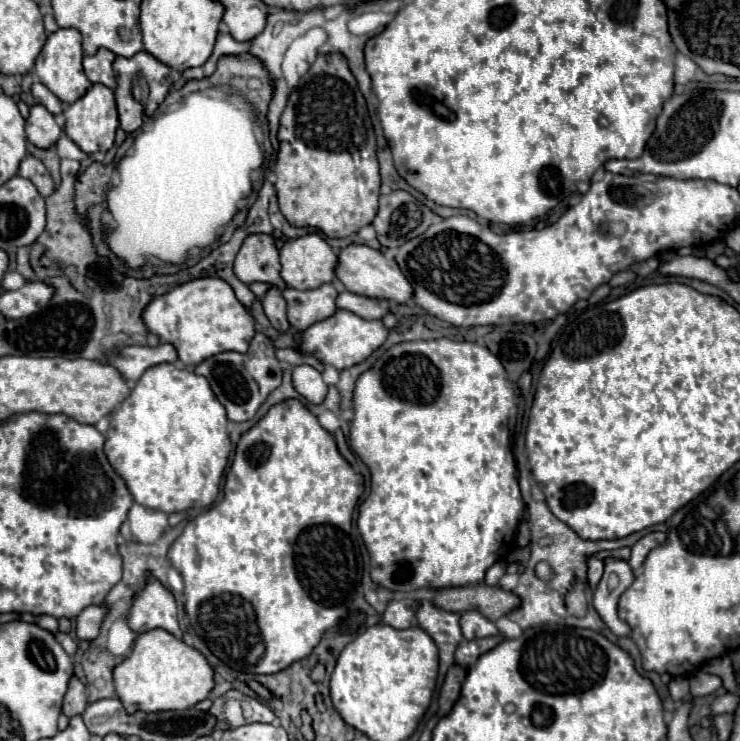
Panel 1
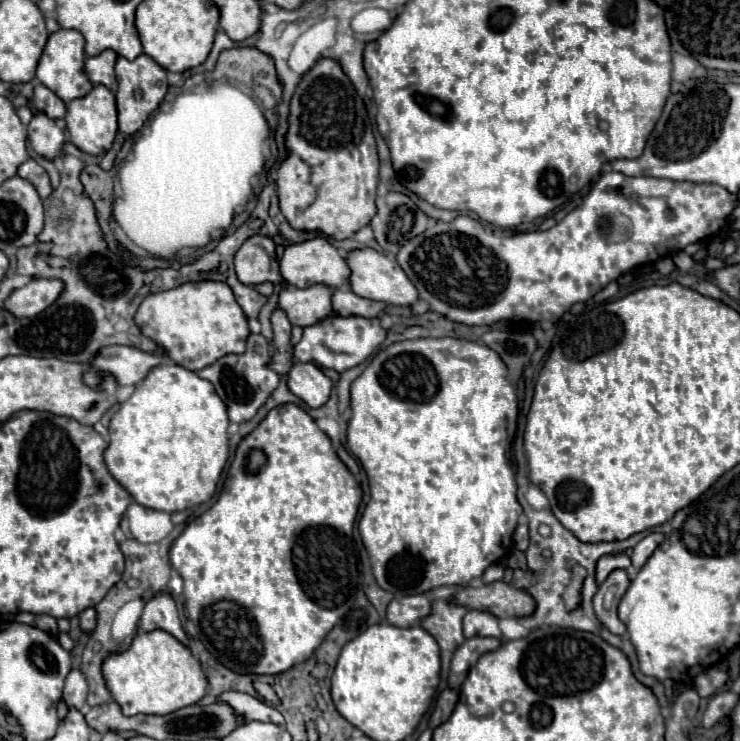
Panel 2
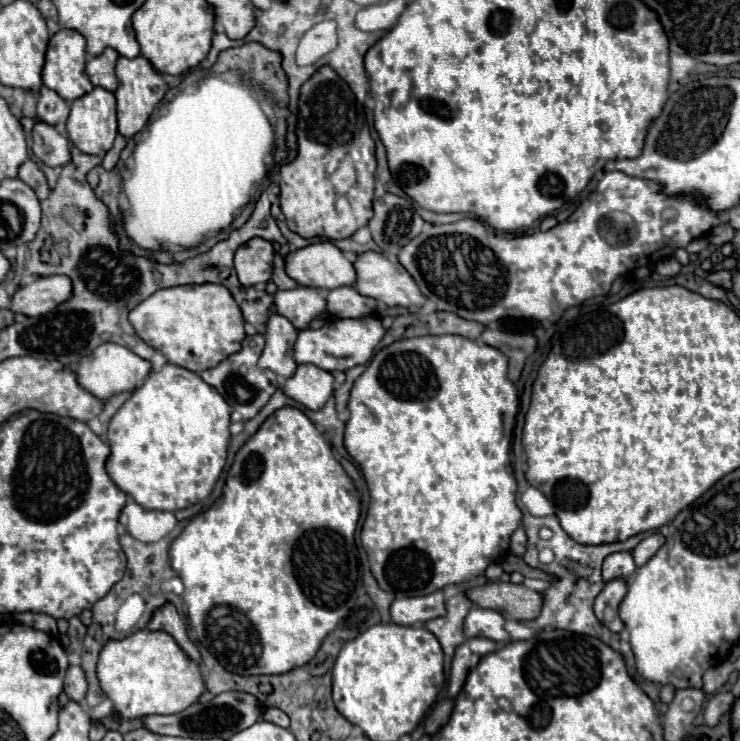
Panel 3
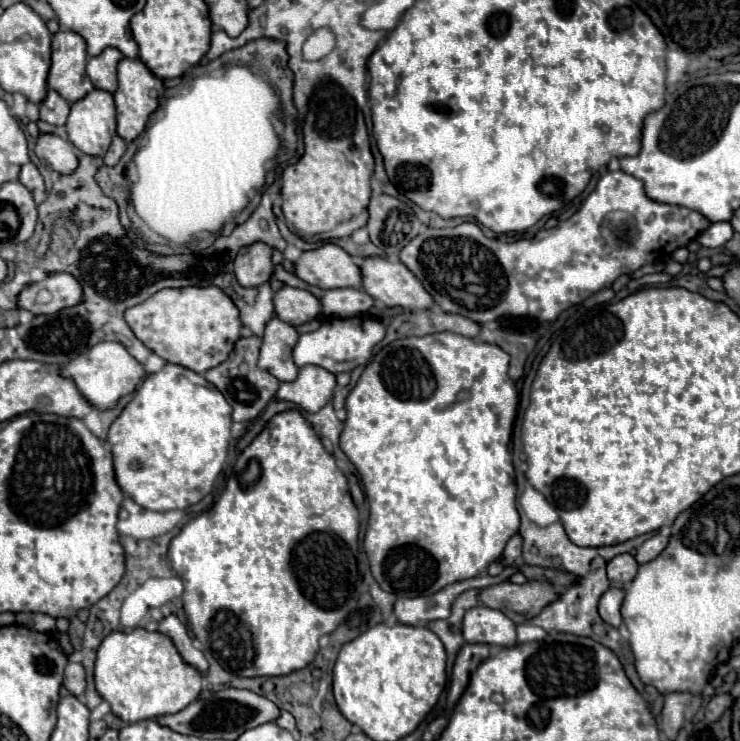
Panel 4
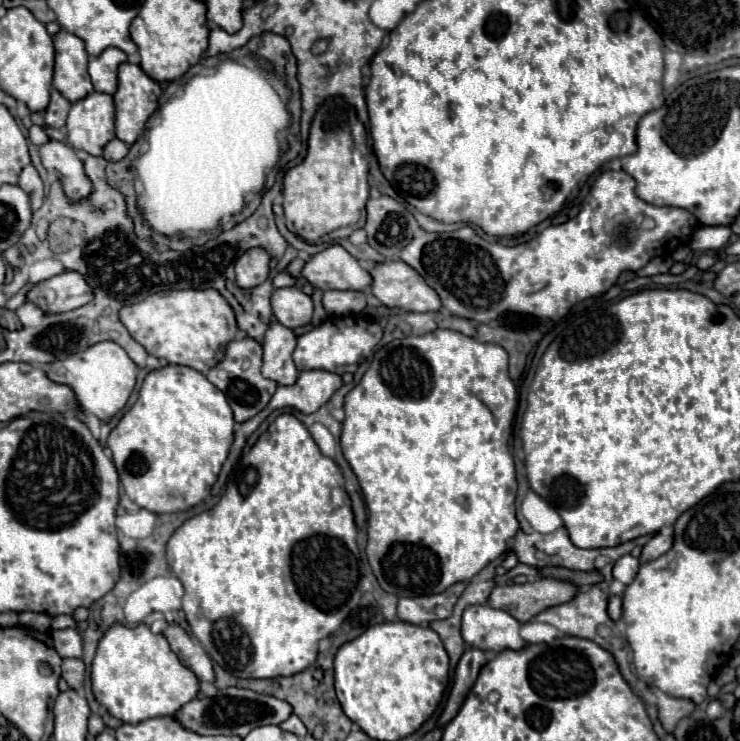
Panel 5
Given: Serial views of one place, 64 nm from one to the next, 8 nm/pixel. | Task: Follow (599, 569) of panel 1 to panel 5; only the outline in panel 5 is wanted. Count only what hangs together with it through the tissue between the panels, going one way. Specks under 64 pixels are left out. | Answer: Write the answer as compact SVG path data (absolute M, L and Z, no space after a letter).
M626 554L626 556L622 556L622 558L614 564L614 572L612 572L612 574L614 574L616 580L620 580L620 582L624 582L624 584L630 584L630 582L634 580L638 568L640 568L640 560L634 558L632 554Z

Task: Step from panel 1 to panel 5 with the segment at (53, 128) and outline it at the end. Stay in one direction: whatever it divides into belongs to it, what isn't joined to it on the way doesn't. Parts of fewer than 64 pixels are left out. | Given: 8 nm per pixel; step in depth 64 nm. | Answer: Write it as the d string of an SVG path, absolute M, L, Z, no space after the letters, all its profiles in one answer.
M50 140L40 148L40 158L44 168L50 174L56 174L70 202L82 202L92 194L92 182L84 172L84 164L68 144Z

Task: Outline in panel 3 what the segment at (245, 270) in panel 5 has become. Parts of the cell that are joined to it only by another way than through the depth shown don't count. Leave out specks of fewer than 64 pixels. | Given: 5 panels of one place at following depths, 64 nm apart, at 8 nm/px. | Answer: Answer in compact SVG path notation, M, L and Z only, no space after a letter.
M256 238L240 246L234 255L234 268L242 286L266 284L272 278L274 248L268 240Z

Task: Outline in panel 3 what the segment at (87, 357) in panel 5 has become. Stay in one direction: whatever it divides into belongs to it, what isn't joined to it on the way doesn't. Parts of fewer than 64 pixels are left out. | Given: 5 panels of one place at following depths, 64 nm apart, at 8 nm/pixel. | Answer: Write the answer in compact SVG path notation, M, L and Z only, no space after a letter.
M106 342L106 344L100 344L98 348L94 348L92 354L84 356L84 360L80 360L78 366L74 368L74 374L78 378L78 384L86 392L96 396L98 400L108 400L108 398L112 398L112 396L116 396L120 392L134 390L138 386L138 382L142 384L144 378L150 374L150 362L136 356L126 346Z

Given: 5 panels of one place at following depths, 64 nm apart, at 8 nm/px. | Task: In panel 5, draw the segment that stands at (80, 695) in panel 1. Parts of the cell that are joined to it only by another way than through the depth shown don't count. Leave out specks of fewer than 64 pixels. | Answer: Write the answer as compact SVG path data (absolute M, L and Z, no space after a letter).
M64 658L62 660L62 678L70 688L80 688L84 682L84 662L80 658Z

